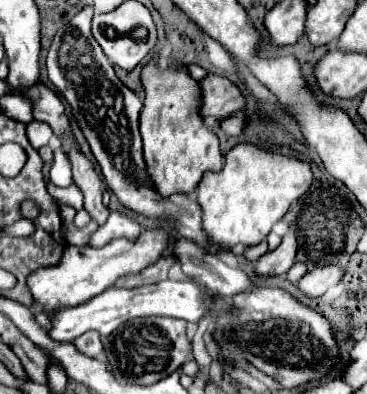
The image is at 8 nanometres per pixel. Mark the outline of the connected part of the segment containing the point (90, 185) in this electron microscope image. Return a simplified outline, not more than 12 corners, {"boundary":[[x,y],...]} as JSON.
{"boundary":[[69,143],[73,183],[83,193],[83,209],[103,225],[109,209],[101,203],[101,177],[85,155]]}

